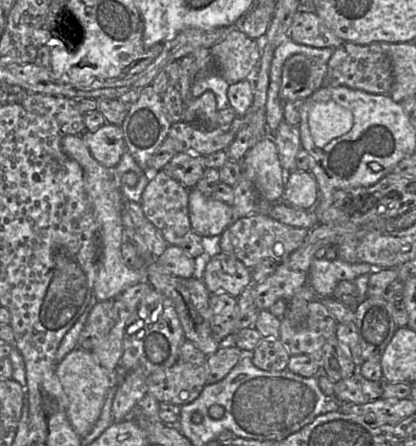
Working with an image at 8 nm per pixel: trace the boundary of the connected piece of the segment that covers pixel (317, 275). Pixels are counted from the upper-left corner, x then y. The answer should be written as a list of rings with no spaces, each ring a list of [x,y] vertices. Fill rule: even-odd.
[[[315,258],[312,260],[310,270],[309,270],[309,280],[308,284],[314,289],[315,293],[320,297],[320,298],[326,298],[326,297],[333,297],[333,292],[337,284],[342,281],[342,280],[348,280],[348,281],[354,281],[357,277],[364,275],[366,273],[372,272],[374,268],[379,268],[379,267],[373,267],[372,265],[368,263],[348,263],[340,258],[337,258],[335,260],[328,260],[326,258]]]

